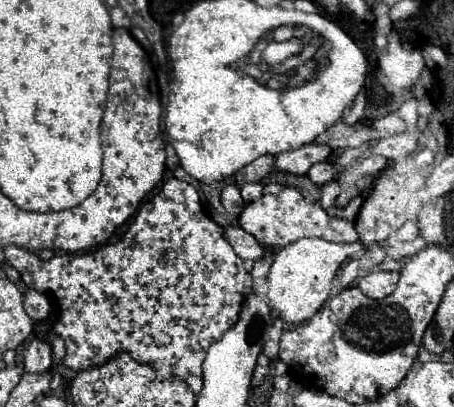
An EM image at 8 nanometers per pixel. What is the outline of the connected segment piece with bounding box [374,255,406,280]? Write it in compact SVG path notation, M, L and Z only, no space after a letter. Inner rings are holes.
M387 257L378 264L378 268L374 268L374 270L384 270L384 272L398 272L398 280L400 280L400 270L404 268L404 264L406 262L402 262L402 260L389 260Z

